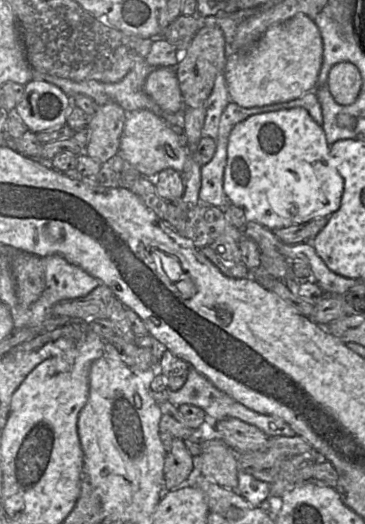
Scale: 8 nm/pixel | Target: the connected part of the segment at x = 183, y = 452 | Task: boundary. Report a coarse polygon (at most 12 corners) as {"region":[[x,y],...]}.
{"region":[[175,438],[164,463],[164,487],[176,489],[193,471],[184,440]]}

